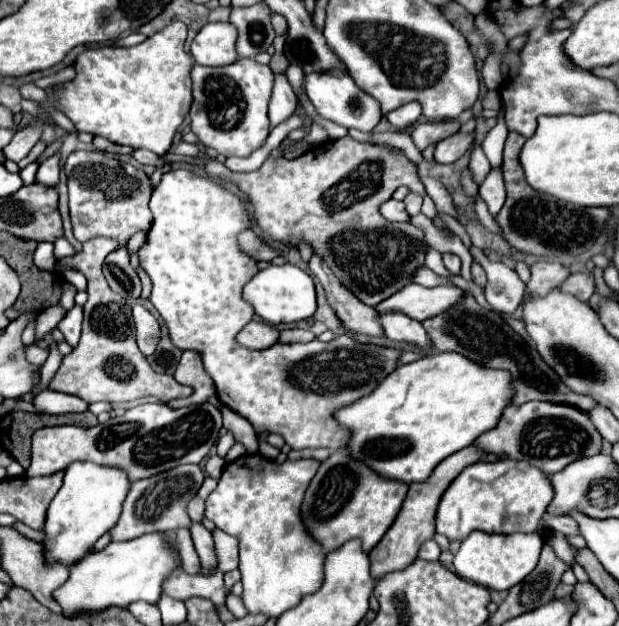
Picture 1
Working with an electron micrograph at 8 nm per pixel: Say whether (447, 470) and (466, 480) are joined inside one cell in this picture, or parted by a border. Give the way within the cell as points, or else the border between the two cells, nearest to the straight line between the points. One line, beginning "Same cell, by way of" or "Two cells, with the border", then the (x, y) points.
Two cells, with the border (436, 534), (435, 515), (445, 489), (449, 487), (451, 481), (465, 467), (484, 460)

